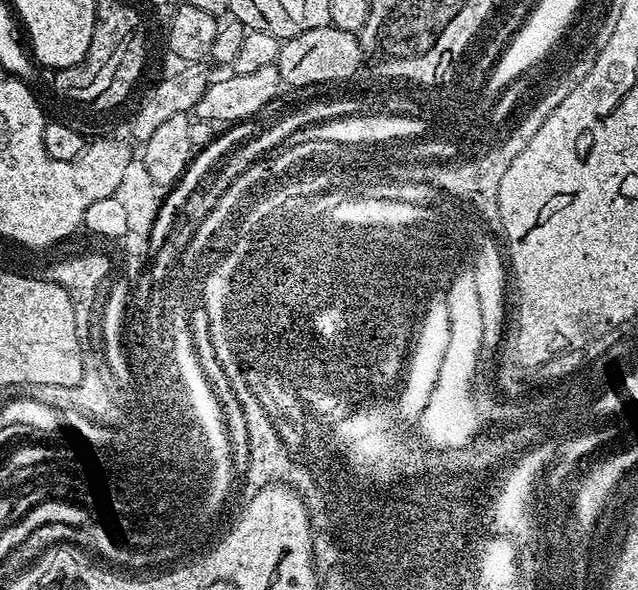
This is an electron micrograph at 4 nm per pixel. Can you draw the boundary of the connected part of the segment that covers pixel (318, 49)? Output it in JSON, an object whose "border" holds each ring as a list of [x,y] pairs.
{"border":[[[319,28],[306,30],[294,38],[283,41],[276,59],[276,69],[280,72],[281,81],[292,88],[308,88],[311,84],[328,84],[331,80],[348,80],[360,68],[362,53],[360,42],[355,32],[341,28]]]}

